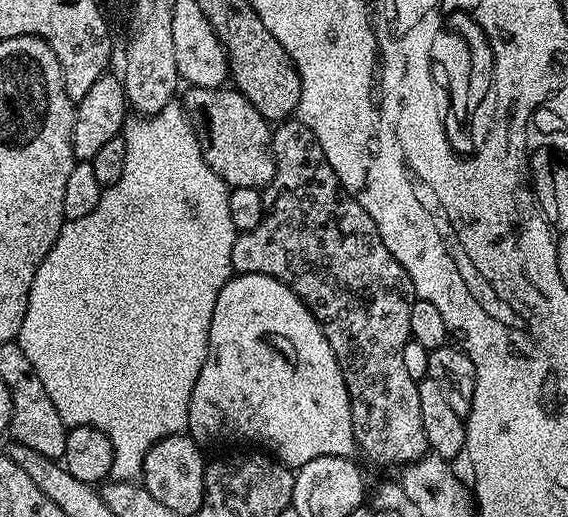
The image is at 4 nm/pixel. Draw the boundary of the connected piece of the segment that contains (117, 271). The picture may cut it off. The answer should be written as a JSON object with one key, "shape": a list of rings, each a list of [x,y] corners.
{"shape":[[[167,133],[165,157],[163,141],[161,153],[149,141],[131,141],[131,165],[125,165],[125,171],[121,171],[121,179],[104,188],[97,207],[89,211],[85,219],[64,220],[49,255],[45,255],[41,267],[37,267],[17,344],[21,351],[25,351],[25,359],[33,363],[33,371],[37,371],[37,379],[41,379],[49,399],[53,399],[53,407],[57,407],[57,415],[61,415],[63,424],[68,427],[93,427],[106,435],[109,443],[113,443],[115,458],[110,480],[135,481],[142,478],[143,464],[153,446],[173,433],[183,433],[186,430],[193,387],[207,358],[213,303],[217,303],[221,287],[225,287],[225,283],[233,275],[231,256],[236,236],[233,219],[229,219],[229,186],[211,170],[209,163],[200,158],[199,141],[179,141],[179,133]]]}

